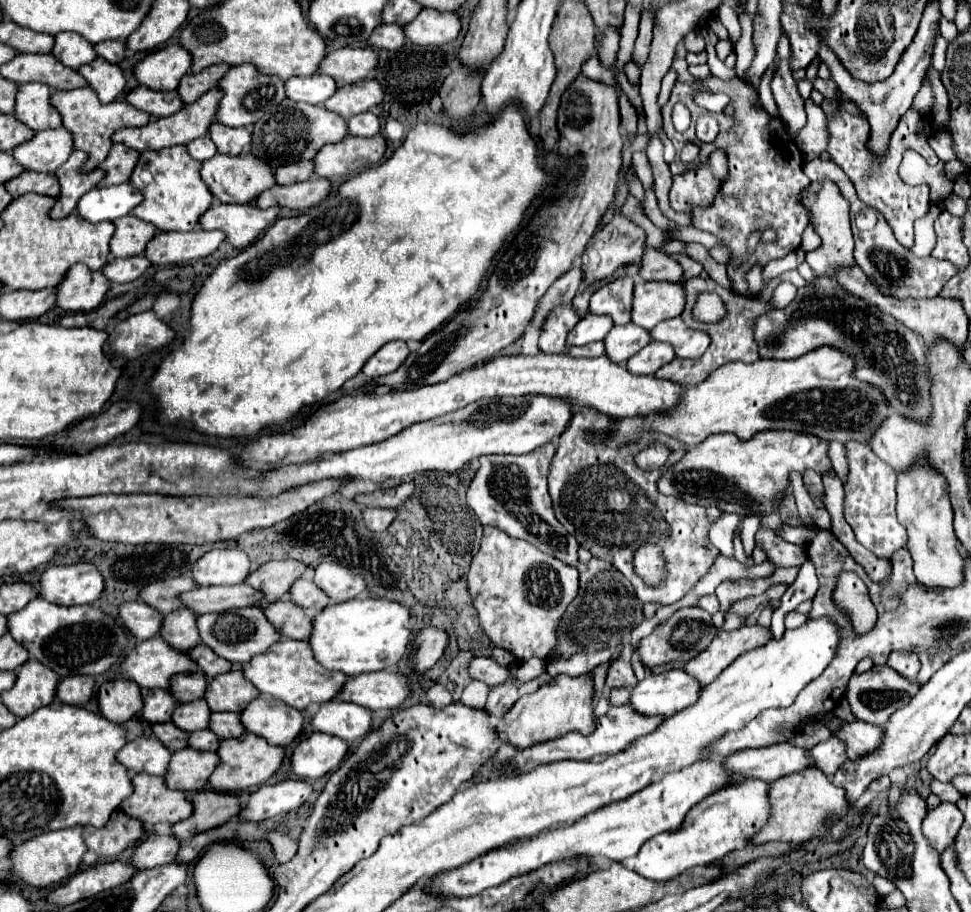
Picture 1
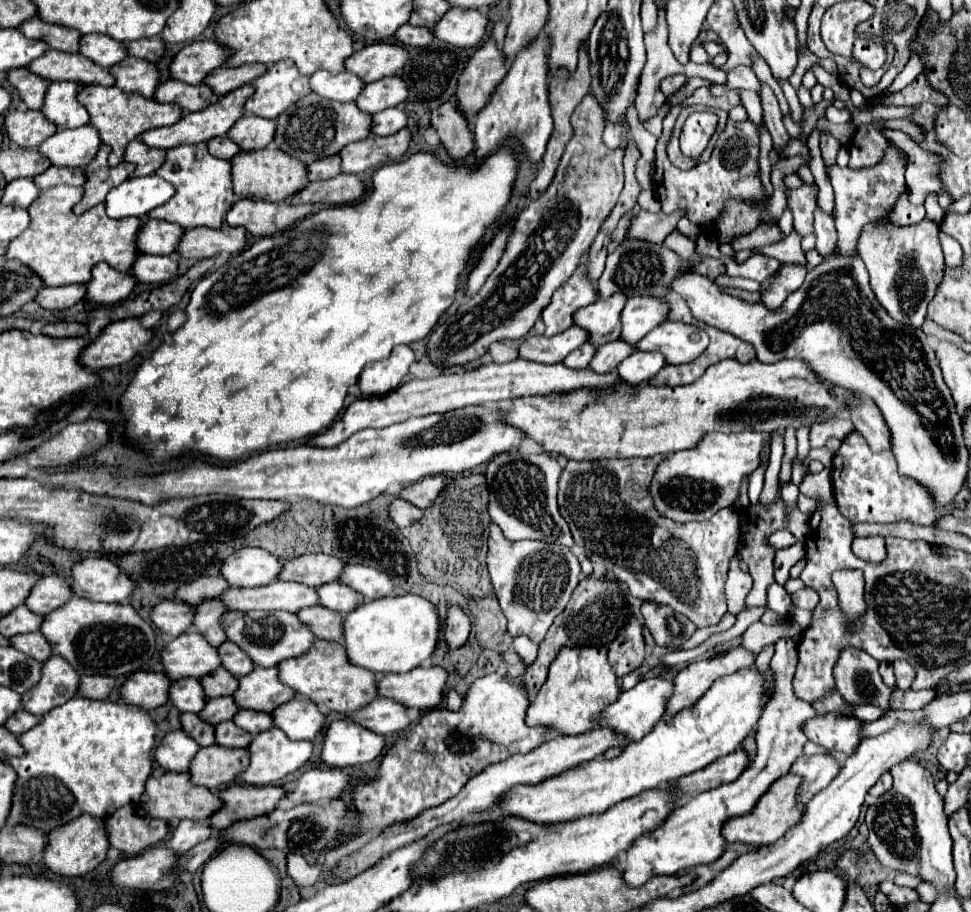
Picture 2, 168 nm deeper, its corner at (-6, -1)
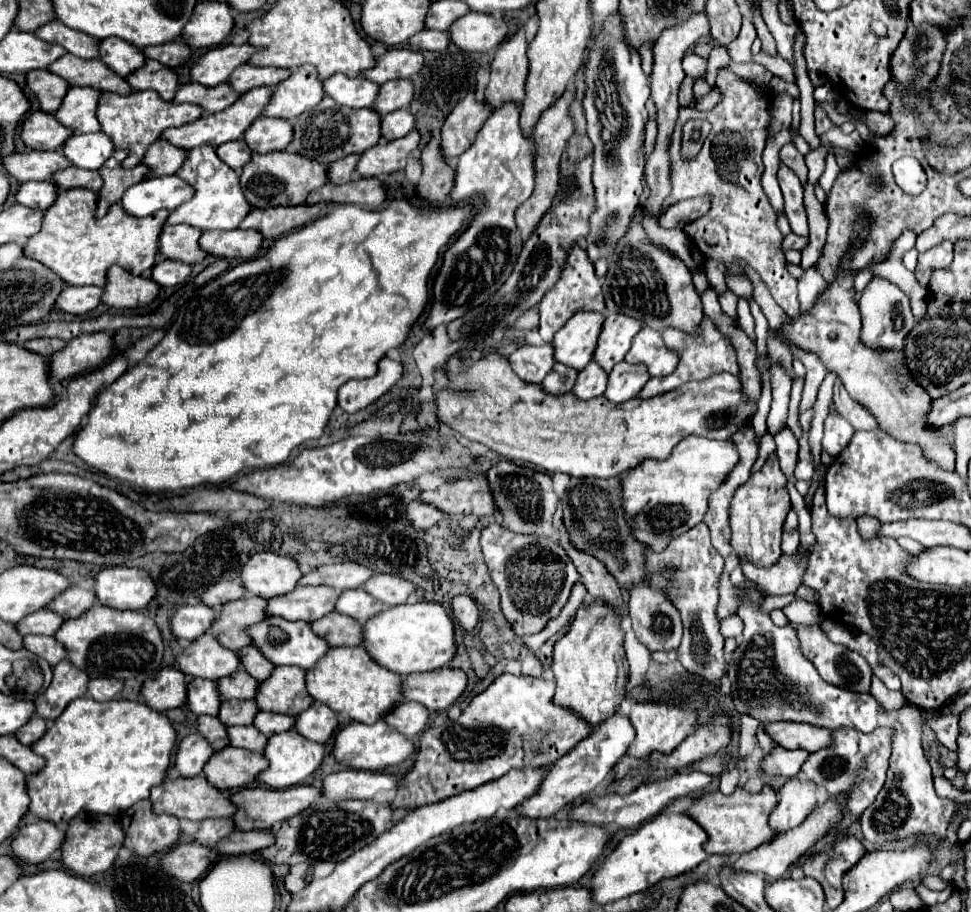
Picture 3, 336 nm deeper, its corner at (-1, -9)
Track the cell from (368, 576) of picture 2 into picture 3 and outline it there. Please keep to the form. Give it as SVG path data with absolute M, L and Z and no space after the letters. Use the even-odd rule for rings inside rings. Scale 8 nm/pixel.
M376 574L370 580L366 580L362 584L362 588L376 600L380 600L386 606L396 606L406 602L406 598L410 594L414 594L414 584L398 578L398 576L390 576L390 574Z

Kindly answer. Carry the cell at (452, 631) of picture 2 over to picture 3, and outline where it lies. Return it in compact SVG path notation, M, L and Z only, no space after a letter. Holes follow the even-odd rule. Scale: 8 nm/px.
M456 596L452 600L452 612L454 620L460 622L460 628L464 632L470 632L478 622L478 606L470 596Z

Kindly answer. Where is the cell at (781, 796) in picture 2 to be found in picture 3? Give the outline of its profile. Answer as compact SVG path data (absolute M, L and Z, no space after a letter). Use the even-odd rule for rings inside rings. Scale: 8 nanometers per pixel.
M764 786L760 792L748 792L744 788L736 788L734 794L724 796L722 792L708 792L702 798L694 800L688 808L688 814L696 818L698 824L708 834L706 852L708 854L744 854L766 842L770 842L776 832L770 830L770 812L778 804L778 794L772 786Z

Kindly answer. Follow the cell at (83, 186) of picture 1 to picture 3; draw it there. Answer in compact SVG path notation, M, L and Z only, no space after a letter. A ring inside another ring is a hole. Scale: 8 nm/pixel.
M116 150L102 164L102 168L98 170L104 184L102 184L100 192L98 192L98 206L96 206L96 212L94 212L96 218L102 218L102 214L106 214L106 200L108 200L108 206L112 206L114 202L118 202L118 198L122 198L124 190L142 181L149 172L149 168L144 164L139 164L132 169L122 170L120 162L124 158L126 158L126 150Z

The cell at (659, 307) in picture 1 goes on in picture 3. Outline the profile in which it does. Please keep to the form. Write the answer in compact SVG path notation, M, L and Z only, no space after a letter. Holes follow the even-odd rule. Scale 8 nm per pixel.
M610 314L602 326L602 336L598 338L598 350L594 352L594 360L610 372L614 364L622 362L634 336L642 330L642 322L626 316L626 314Z

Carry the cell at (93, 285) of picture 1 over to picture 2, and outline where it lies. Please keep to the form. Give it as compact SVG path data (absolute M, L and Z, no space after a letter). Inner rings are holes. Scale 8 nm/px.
M101 262L93 268L93 280L87 284L87 300L101 306L113 306L127 300L135 286L137 278L131 272L123 274Z

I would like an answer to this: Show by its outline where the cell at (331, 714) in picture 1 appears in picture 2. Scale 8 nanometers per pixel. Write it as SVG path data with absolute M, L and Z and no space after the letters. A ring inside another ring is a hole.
M375 698L367 708L357 712L355 722L377 734L397 734L411 724L407 706L391 698Z

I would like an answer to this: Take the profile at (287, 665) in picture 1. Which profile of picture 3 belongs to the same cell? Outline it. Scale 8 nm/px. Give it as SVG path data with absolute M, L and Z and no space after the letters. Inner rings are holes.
M362 646L330 648L326 656L322 656L316 666L306 672L306 690L316 702L330 706L330 710L338 714L348 714L352 720L362 724L374 724L384 714L388 714L396 702L404 700L400 684L400 674L390 674L376 662L370 662Z

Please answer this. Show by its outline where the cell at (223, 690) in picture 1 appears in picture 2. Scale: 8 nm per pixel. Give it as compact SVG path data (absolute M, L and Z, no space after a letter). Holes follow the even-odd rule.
M257 666L251 674L239 680L239 688L233 694L235 702L241 708L257 712L271 712L279 708L283 702L289 702L293 696L295 692L279 682L277 666L273 668Z

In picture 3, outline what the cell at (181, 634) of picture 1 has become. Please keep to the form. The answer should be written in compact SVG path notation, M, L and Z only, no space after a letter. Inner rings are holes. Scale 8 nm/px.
M254 596L226 602L220 608L220 616L210 626L210 632L224 648L240 650L242 646L250 644L250 638L246 636L246 628L266 618L264 608L266 608L266 600Z

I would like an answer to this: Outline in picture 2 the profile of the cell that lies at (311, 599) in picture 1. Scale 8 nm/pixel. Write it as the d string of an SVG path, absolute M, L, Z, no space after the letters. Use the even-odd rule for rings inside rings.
M331 582L319 588L319 600L321 606L331 608L339 614L349 614L351 610L355 610L355 606L365 604L363 594L359 594L357 590L351 590L351 586L343 584L343 582Z

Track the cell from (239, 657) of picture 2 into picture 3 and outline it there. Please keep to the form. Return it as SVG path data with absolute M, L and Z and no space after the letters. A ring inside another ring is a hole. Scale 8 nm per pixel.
M244 646L238 656L244 670L258 682L264 682L270 676L270 670L274 668L270 666L270 662L266 662L266 658L262 658L262 654L258 654L258 650L254 650L254 646Z

